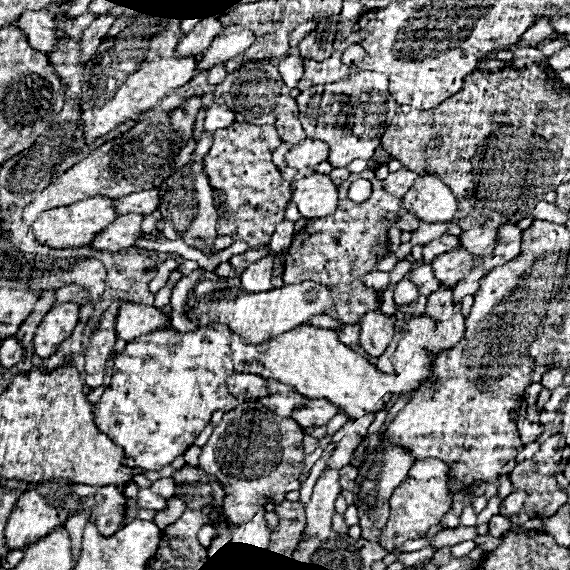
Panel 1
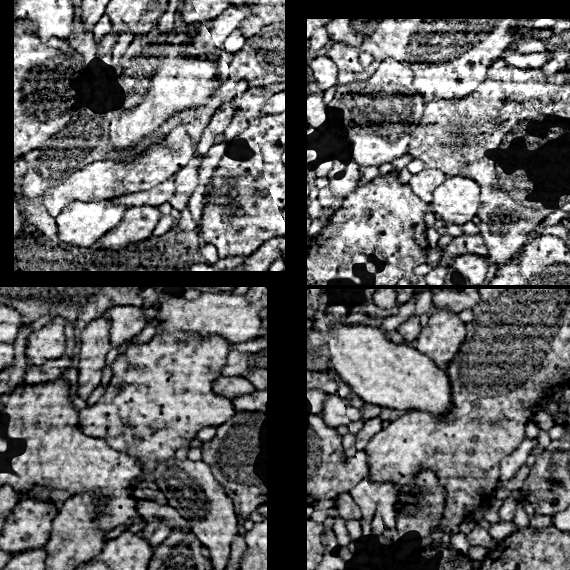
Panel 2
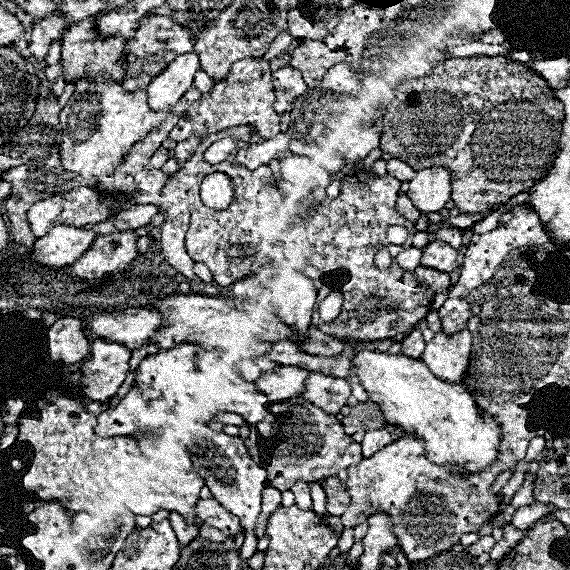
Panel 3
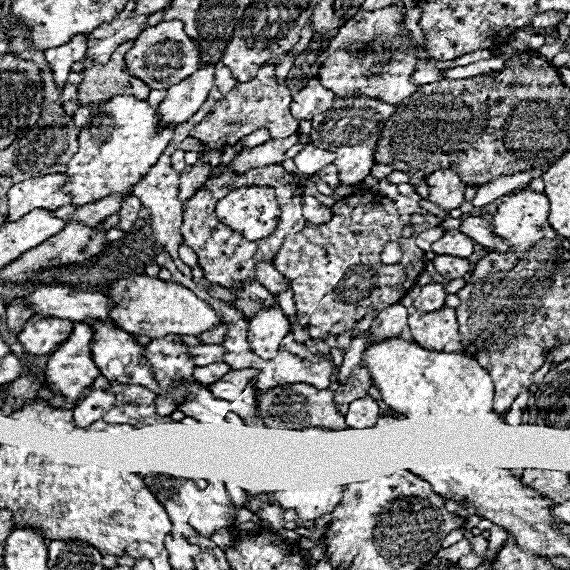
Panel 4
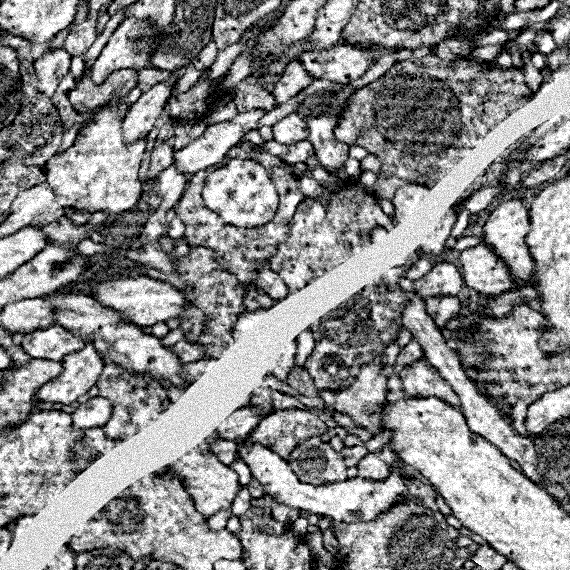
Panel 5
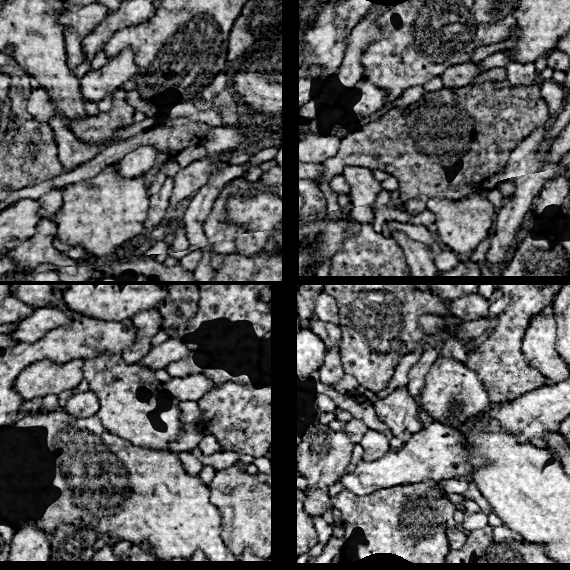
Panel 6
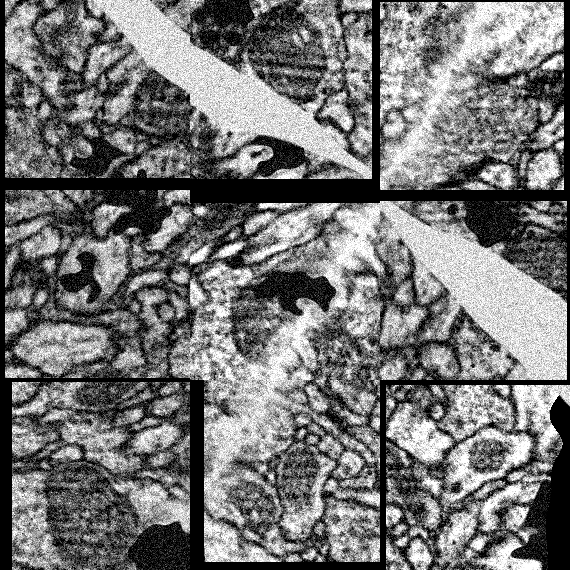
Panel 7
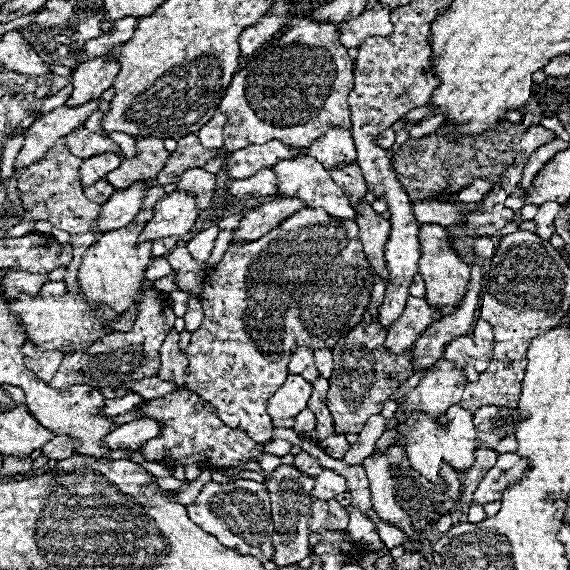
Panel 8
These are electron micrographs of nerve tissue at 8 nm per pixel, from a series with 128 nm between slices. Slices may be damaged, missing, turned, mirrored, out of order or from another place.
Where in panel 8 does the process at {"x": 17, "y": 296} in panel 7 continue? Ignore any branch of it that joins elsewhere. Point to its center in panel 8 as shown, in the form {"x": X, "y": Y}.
{"x": 18, "y": 282}

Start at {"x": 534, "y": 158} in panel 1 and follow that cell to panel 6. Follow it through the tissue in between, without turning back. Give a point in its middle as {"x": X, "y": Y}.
{"x": 442, "y": 148}

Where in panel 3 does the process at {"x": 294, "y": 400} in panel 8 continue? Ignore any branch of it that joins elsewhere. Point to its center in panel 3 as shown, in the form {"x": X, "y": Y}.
{"x": 295, "y": 294}

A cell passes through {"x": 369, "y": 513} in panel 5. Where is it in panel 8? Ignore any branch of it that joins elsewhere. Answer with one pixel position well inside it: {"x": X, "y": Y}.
{"x": 493, "y": 423}

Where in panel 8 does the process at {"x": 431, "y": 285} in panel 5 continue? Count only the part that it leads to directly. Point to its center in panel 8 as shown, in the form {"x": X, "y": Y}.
{"x": 419, "y": 316}

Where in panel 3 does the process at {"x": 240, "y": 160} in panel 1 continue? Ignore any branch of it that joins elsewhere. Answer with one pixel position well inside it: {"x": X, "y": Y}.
{"x": 234, "y": 248}

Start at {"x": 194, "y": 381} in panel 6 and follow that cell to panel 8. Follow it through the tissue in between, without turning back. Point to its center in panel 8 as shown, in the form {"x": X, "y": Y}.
{"x": 130, "y": 437}

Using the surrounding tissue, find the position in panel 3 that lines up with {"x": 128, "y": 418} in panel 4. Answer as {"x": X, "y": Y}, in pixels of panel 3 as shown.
{"x": 145, "y": 438}

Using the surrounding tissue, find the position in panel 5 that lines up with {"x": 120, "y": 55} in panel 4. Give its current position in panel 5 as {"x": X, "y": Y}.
{"x": 110, "y": 37}

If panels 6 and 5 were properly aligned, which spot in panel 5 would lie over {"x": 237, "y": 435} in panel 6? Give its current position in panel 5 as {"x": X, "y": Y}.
{"x": 262, "y": 471}

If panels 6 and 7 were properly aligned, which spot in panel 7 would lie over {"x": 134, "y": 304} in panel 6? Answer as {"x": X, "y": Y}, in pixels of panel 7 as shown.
{"x": 111, "y": 353}

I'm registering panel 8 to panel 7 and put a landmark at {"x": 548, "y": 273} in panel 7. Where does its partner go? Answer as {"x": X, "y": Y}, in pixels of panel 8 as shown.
{"x": 528, "y": 283}

